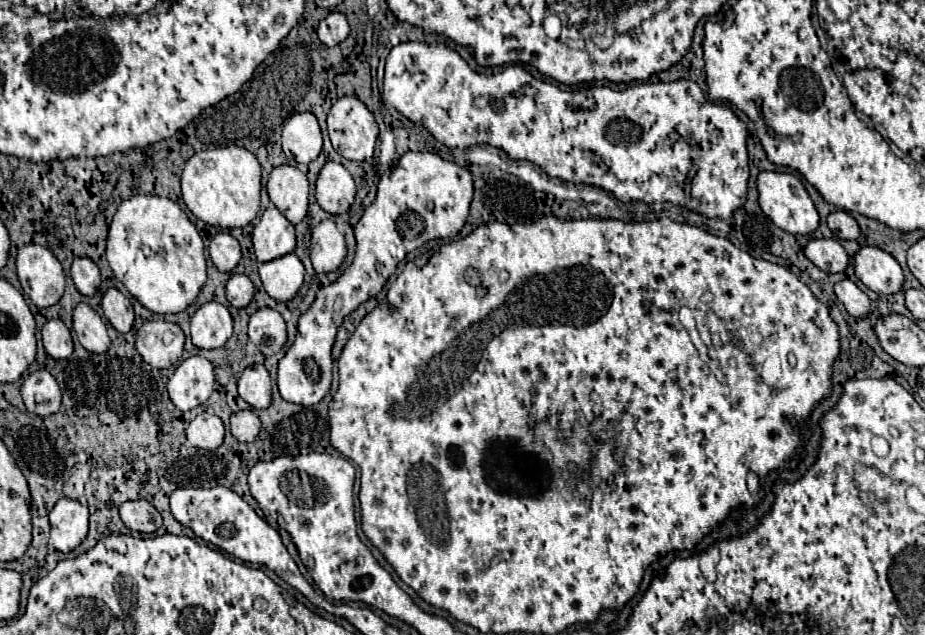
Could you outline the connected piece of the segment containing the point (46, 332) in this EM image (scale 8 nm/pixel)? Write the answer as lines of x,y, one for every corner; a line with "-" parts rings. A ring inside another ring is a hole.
49,320
43,326
43,346
45,352
55,360
65,360
73,352
73,340
69,328
61,320

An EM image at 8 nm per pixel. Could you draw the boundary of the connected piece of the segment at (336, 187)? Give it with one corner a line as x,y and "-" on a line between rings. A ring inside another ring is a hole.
327,162
321,168
315,184
315,198
325,212
333,216
347,214
349,206
355,200
355,194
357,194
355,182
351,174
343,168
343,164

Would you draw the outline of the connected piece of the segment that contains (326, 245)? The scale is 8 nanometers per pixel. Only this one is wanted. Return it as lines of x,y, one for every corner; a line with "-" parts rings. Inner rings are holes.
323,220
313,228
311,262
315,272
335,272
347,256
347,244
333,220

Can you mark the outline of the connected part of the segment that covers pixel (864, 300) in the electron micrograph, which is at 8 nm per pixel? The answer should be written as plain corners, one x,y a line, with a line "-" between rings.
851,280
837,282
835,284
835,296
853,318
871,316
871,300
863,290
857,288
855,282
851,282

